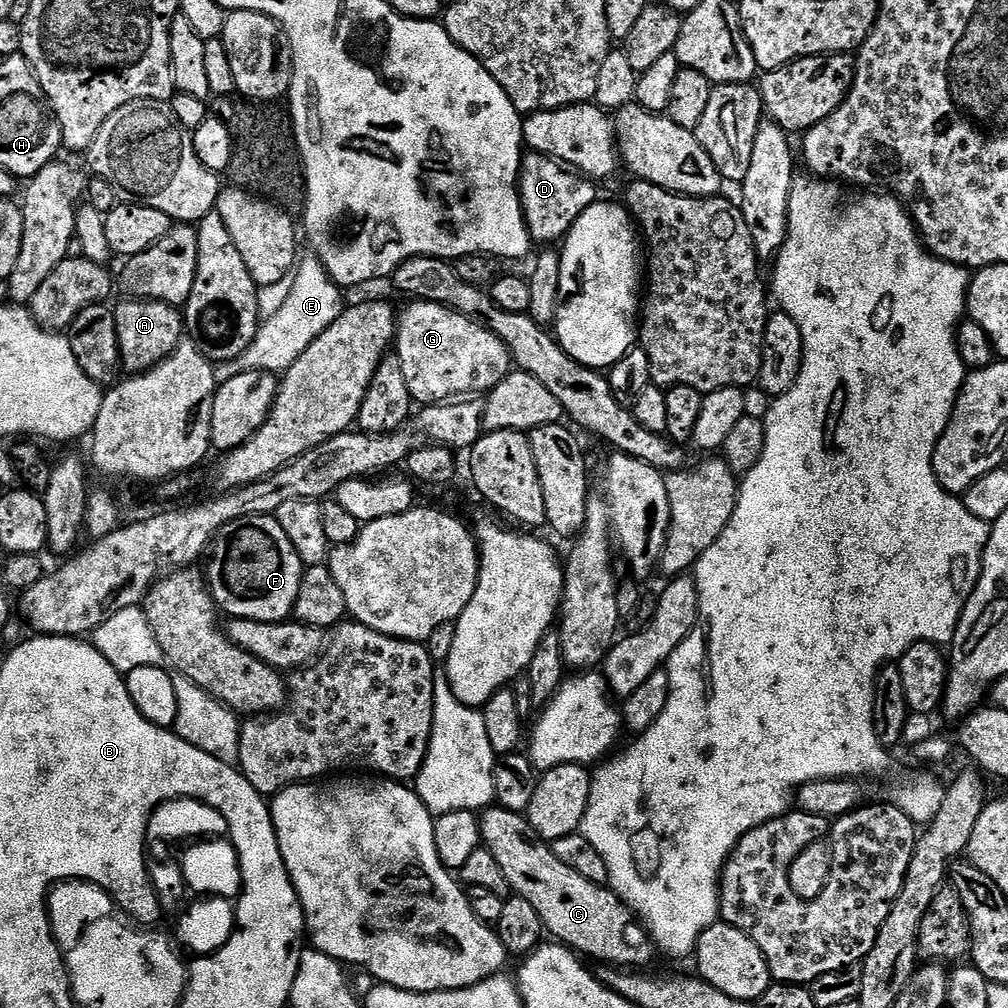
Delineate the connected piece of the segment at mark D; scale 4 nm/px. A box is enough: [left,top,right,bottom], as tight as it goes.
[518,151,597,246]

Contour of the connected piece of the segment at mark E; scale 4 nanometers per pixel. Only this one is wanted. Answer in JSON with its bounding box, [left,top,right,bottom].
[215,252,344,385]

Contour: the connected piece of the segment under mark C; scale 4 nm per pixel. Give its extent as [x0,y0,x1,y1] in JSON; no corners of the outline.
[478,806,654,970]

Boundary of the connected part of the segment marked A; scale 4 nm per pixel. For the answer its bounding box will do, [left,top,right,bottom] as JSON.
[114,298,186,374]

